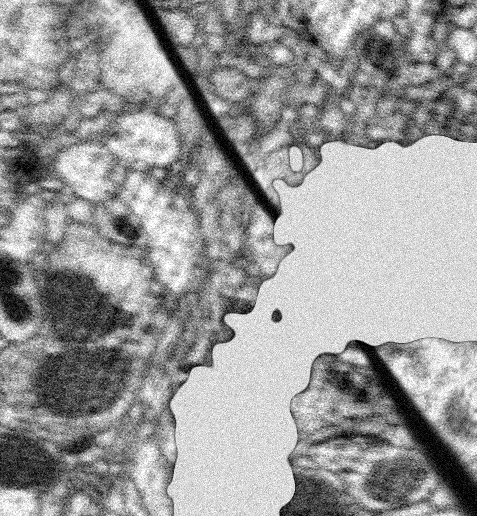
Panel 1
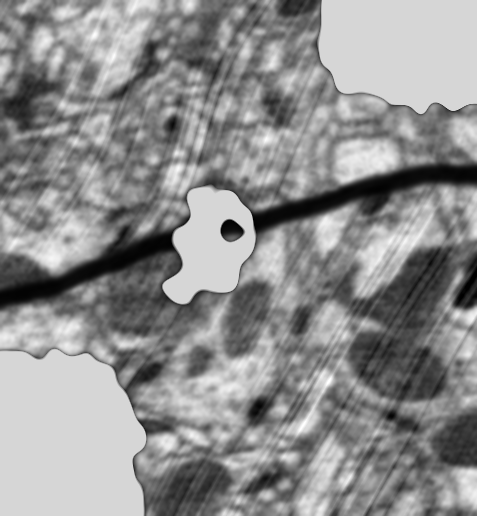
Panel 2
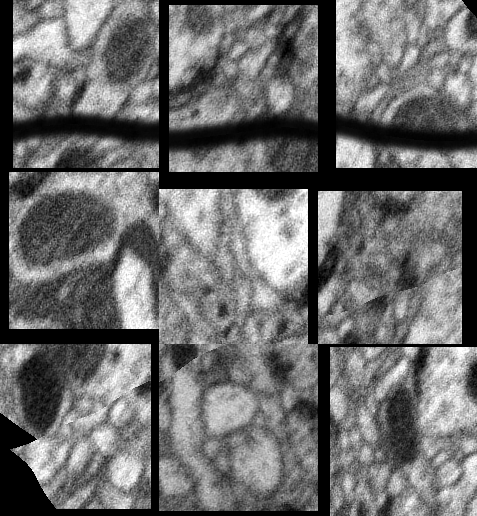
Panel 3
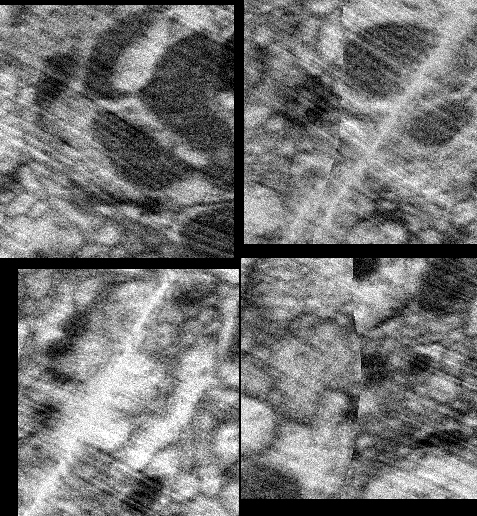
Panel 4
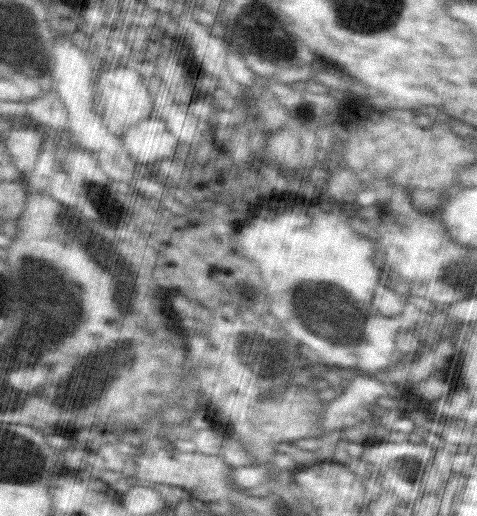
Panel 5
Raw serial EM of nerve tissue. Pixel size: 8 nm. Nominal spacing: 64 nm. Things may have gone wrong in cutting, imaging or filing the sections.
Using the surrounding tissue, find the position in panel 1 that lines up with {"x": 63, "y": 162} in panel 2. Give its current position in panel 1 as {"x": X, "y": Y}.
{"x": 397, "y": 134}

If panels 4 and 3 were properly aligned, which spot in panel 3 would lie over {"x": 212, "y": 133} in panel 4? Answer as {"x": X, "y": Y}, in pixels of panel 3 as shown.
{"x": 31, "y": 304}

